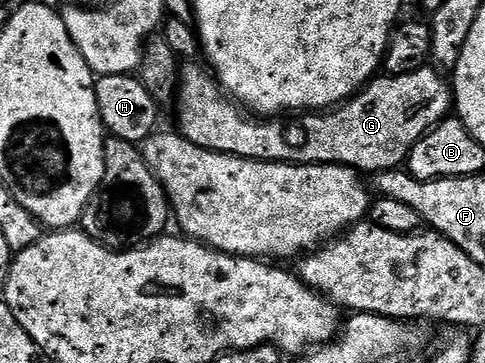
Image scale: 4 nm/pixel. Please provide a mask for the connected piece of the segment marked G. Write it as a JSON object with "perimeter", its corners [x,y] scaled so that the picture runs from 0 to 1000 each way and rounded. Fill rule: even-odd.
{"perimeter":[[[388,163],[369,182],[367,190],[367,289],[371,278],[371,314],[365,317],[363,333],[367,364],[373,377],[379,377],[392,394],[400,394],[408,405],[416,405],[425,416],[441,416],[443,421],[464,421],[466,427],[482,427],[499,438],[524,438],[526,444],[555,444],[557,449],[590,449],[592,455],[711,455],[724,466],[732,466],[751,482],[773,482],[792,477],[800,466],[823,466],[835,452],[845,427],[845,416],[868,383],[897,355],[909,333],[918,331],[934,309],[936,300],[936,259],[932,237],[922,220],[915,223],[905,212],[909,204],[897,187],[876,185],[860,190],[854,201],[831,201],[819,212],[806,207],[784,207],[759,226],[732,267],[720,267],[705,289],[691,292],[674,306],[652,306],[641,317],[619,317],[612,333],[594,333],[602,328],[538,328],[534,320],[522,317],[518,309],[505,306],[472,259],[464,256],[454,240],[452,223],[419,176],[408,176],[402,165]]]}

